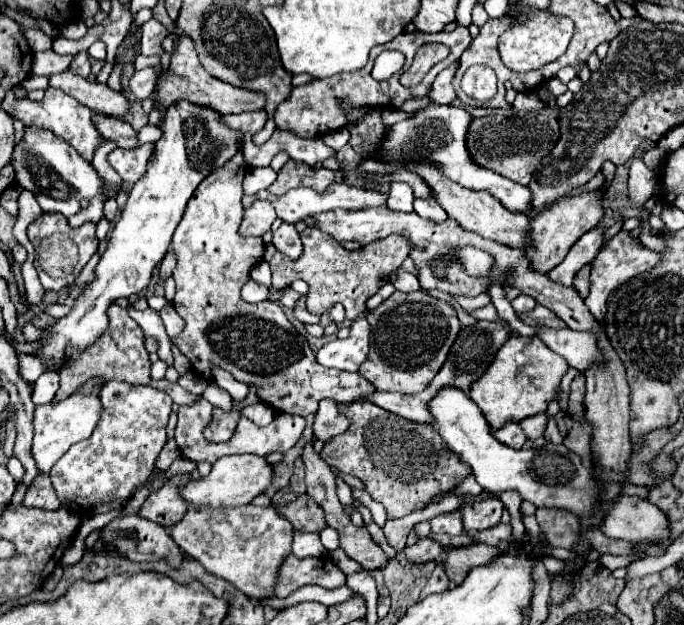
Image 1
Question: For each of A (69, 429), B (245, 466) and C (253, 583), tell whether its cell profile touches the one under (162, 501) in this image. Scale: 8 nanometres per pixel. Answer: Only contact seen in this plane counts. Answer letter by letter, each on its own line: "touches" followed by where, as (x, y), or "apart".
A: apart
B: touches (179, 493)
C: touches (179, 521)

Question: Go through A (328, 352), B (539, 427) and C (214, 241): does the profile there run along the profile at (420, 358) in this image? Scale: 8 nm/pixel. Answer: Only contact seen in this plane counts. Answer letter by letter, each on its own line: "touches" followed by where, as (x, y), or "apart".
A: touches (370, 341)
B: apart
C: touches (367, 380)

